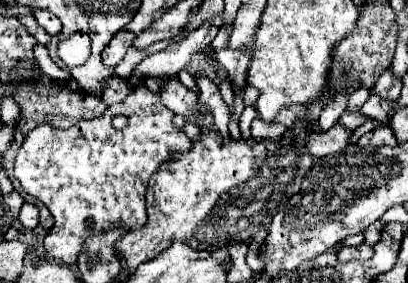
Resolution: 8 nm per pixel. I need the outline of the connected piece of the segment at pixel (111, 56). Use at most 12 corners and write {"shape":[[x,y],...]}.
{"shape":[[118,31],[102,51],[104,67],[124,59],[134,35]]}

